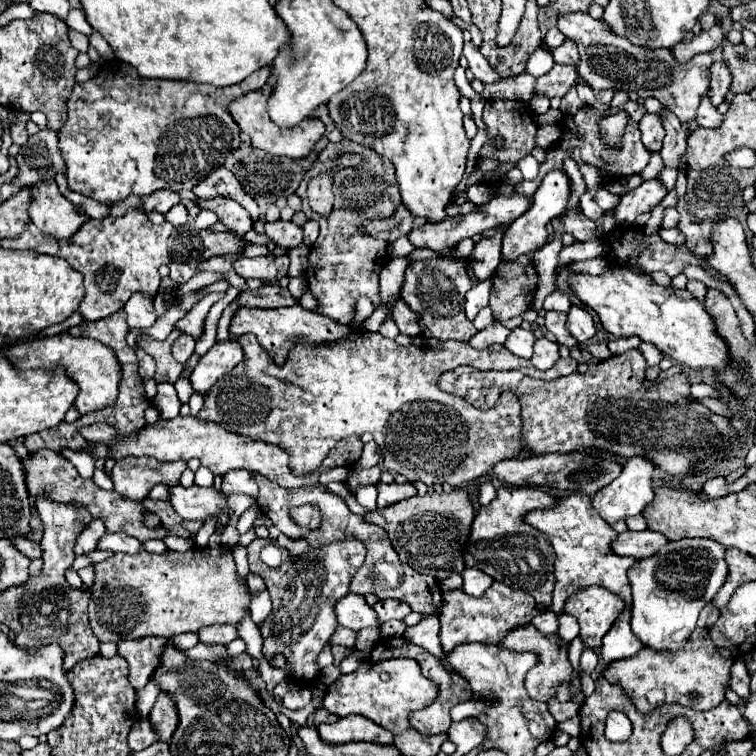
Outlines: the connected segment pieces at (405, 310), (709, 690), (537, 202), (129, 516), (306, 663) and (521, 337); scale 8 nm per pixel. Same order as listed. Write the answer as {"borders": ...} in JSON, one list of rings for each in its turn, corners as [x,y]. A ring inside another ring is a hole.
{"borders":[[[[399,300],[395,310],[393,310],[393,318],[401,330],[401,334],[405,336],[417,336],[421,330],[419,330],[419,320],[417,320],[417,314],[403,302]]],[[[697,628],[681,650],[657,652],[643,648],[629,660],[615,660],[601,672],[611,684],[623,688],[633,706],[641,714],[649,714],[661,704],[681,704],[693,710],[711,710],[725,700],[733,656],[725,648],[715,648],[711,638],[703,638],[703,628]]],[[[549,172],[545,176],[545,180],[541,182],[537,194],[533,196],[533,206],[529,208],[529,212],[525,212],[523,216],[519,216],[513,224],[509,224],[505,236],[503,236],[503,248],[501,248],[501,256],[505,262],[513,262],[519,256],[531,256],[533,252],[541,250],[547,242],[549,242],[549,232],[547,232],[547,224],[559,216],[565,206],[567,206],[567,198],[569,198],[569,178],[565,172]]],[[[43,448],[43,450],[37,450],[33,454],[27,454],[25,458],[21,458],[21,462],[23,462],[23,470],[25,470],[25,484],[27,484],[29,500],[31,500],[31,506],[33,506],[33,514],[31,514],[31,522],[29,522],[31,532],[27,534],[27,538],[31,542],[39,544],[41,538],[43,538],[43,522],[41,522],[37,508],[35,508],[35,500],[39,496],[49,496],[55,502],[65,502],[65,504],[71,504],[71,506],[77,506],[77,508],[79,506],[87,508],[87,512],[91,514],[93,520],[97,520],[97,518],[103,520],[107,532],[125,532],[127,536],[133,536],[141,542],[167,536],[167,532],[161,526],[157,530],[149,530],[147,526],[143,526],[143,506],[139,502],[125,500],[125,496],[121,496],[119,492],[101,490],[99,486],[93,484],[93,480],[81,478],[77,468],[69,460],[65,460],[59,452]]],[[[259,538],[247,548],[249,570],[265,580],[267,592],[273,600],[271,614],[259,624],[261,636],[265,640],[261,652],[267,662],[271,662],[277,654],[285,656],[291,678],[311,688],[321,672],[317,666],[317,656],[337,626],[337,620],[333,620],[333,600],[339,600],[345,596],[345,592],[349,592],[349,580],[365,560],[365,546],[359,540],[329,544],[321,556],[313,556],[313,560],[301,560],[301,564],[293,564],[291,556],[285,552],[283,564],[279,568],[269,568],[259,558],[259,552],[265,544],[267,540]]],[[[518,327],[509,334],[509,338],[505,342],[505,348],[511,350],[519,358],[531,358],[535,341],[536,337],[533,331]]]]}

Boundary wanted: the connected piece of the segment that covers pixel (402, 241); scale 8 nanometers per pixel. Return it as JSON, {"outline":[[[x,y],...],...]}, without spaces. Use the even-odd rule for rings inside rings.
{"outline":[[[403,236],[397,239],[390,245],[390,247],[391,247],[390,258],[406,256],[413,251],[413,245],[409,241],[407,236]]]}

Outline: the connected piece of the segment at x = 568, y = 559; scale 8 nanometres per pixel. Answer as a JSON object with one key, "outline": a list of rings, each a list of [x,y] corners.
{"outline":[[[569,494],[559,498],[553,506],[545,510],[531,510],[523,518],[527,524],[543,532],[555,550],[555,590],[553,590],[553,606],[549,608],[555,614],[561,614],[565,600],[585,588],[585,586],[603,586],[627,604],[627,596],[631,596],[629,588],[629,578],[627,570],[635,562],[635,558],[625,558],[625,556],[615,556],[609,548],[609,542],[617,536],[617,532],[597,514],[597,510],[591,504],[589,496],[581,494]]]}

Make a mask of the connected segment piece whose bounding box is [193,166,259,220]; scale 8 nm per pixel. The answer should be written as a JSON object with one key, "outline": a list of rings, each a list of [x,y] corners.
{"outline":[[[219,166],[209,176],[205,176],[205,180],[201,180],[197,184],[197,188],[193,188],[193,192],[195,192],[197,198],[213,198],[213,196],[231,198],[231,200],[239,202],[251,214],[253,220],[259,218],[257,202],[243,190],[239,180],[225,166]]]}

